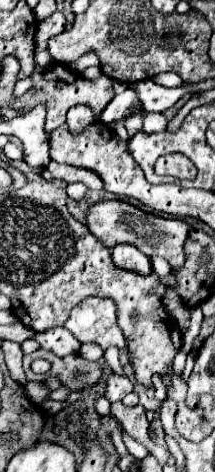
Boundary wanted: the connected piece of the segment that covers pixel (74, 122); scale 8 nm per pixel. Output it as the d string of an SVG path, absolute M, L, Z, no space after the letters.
M76 105L70 108L66 115L66 123L73 134L80 133L85 127L94 122L94 113L86 105Z

